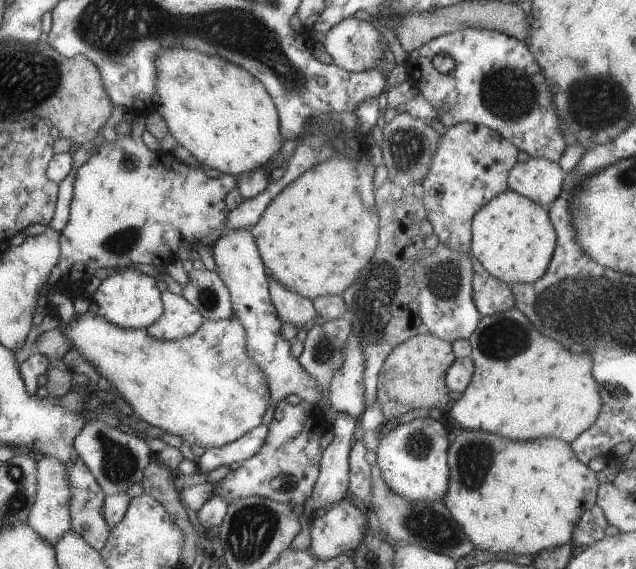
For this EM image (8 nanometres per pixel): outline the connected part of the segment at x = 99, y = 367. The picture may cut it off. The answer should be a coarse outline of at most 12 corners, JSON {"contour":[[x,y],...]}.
{"contour":[[234,314],[165,341],[59,327],[139,419],[208,450],[261,424]]}

